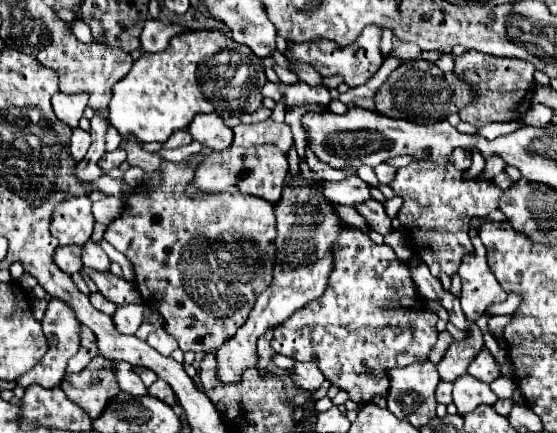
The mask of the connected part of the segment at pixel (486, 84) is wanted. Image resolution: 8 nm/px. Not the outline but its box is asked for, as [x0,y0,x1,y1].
[454,52,534,126]

